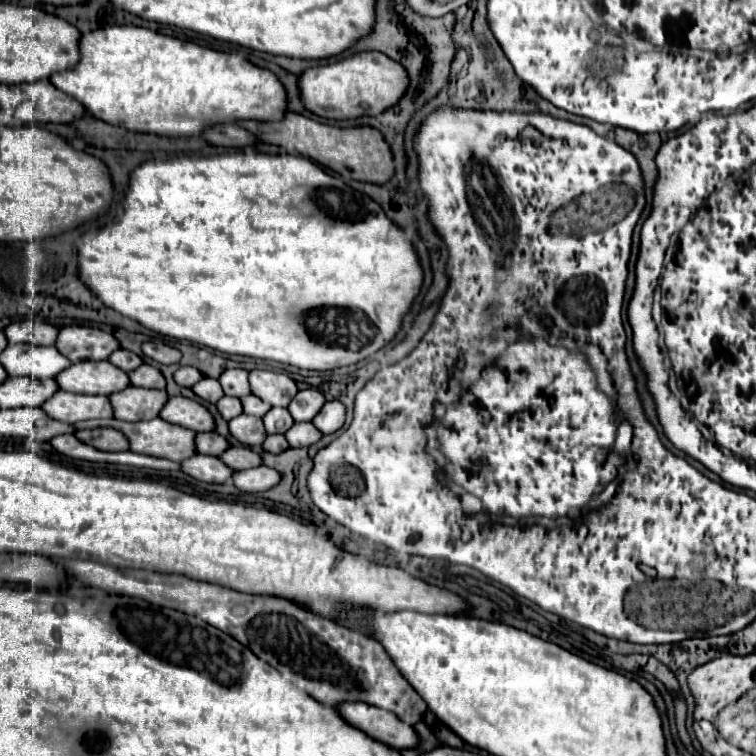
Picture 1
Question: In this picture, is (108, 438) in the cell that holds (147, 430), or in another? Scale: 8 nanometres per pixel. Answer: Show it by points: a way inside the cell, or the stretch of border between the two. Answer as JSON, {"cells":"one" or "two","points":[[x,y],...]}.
{"cells":"two","points":[[74,430],[89,430],[101,427],[117,429],[117,431],[124,433],[125,437],[129,440],[129,450]]}

